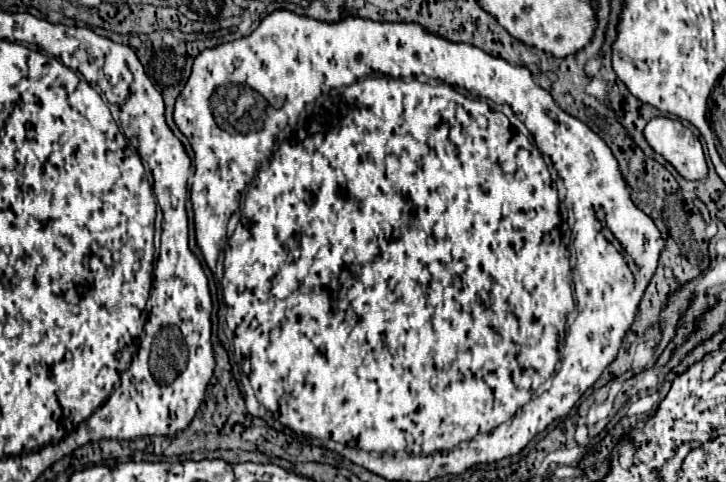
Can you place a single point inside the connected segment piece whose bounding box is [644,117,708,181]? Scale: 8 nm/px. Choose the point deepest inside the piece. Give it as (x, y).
(666, 136)

